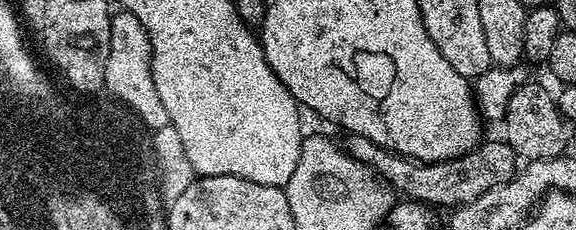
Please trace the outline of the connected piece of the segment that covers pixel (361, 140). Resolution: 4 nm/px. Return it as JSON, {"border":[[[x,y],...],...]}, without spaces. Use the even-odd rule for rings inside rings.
{"border":[[[348,135],[346,139],[346,152],[353,158],[357,158],[357,162],[369,166],[378,176],[382,176],[400,197],[409,200],[422,200],[423,203],[432,206],[444,204],[447,210],[454,210],[461,204],[473,202],[473,198],[481,198],[481,194],[486,194],[489,190],[493,190],[493,186],[501,186],[505,182],[509,182],[521,167],[519,157],[515,155],[513,149],[507,144],[506,139],[503,138],[491,140],[488,144],[487,141],[480,143],[479,147],[469,150],[455,160],[438,160],[432,164],[423,164],[419,160],[411,160],[407,156],[399,156],[396,152],[390,152],[387,148],[377,146],[372,140],[364,136]]]}

